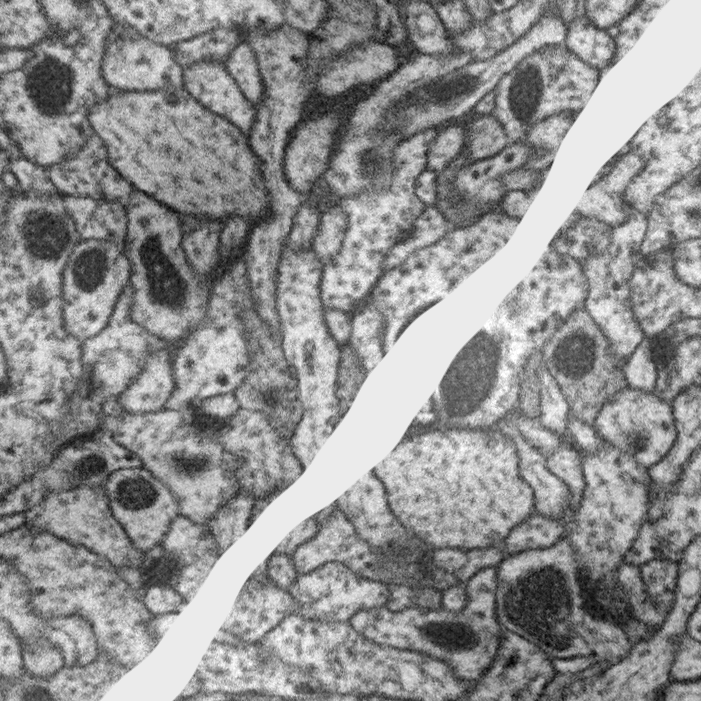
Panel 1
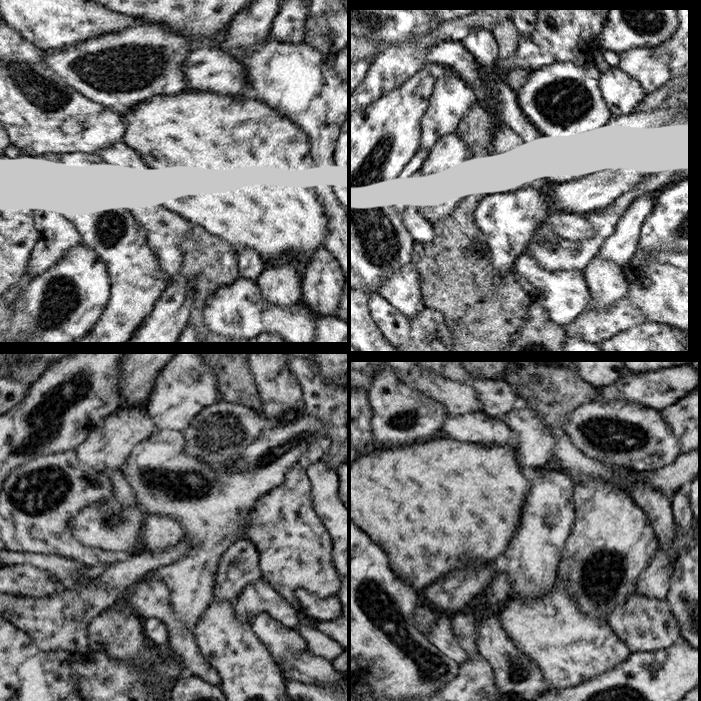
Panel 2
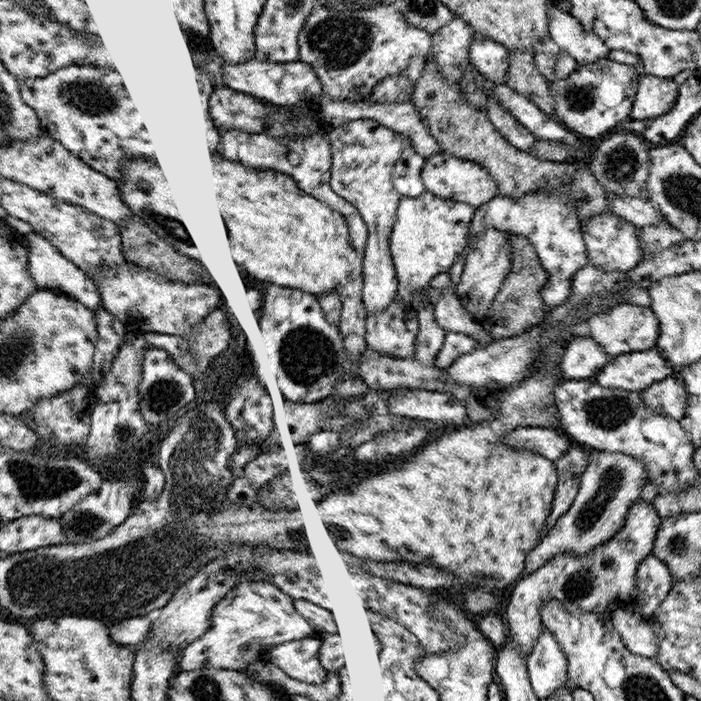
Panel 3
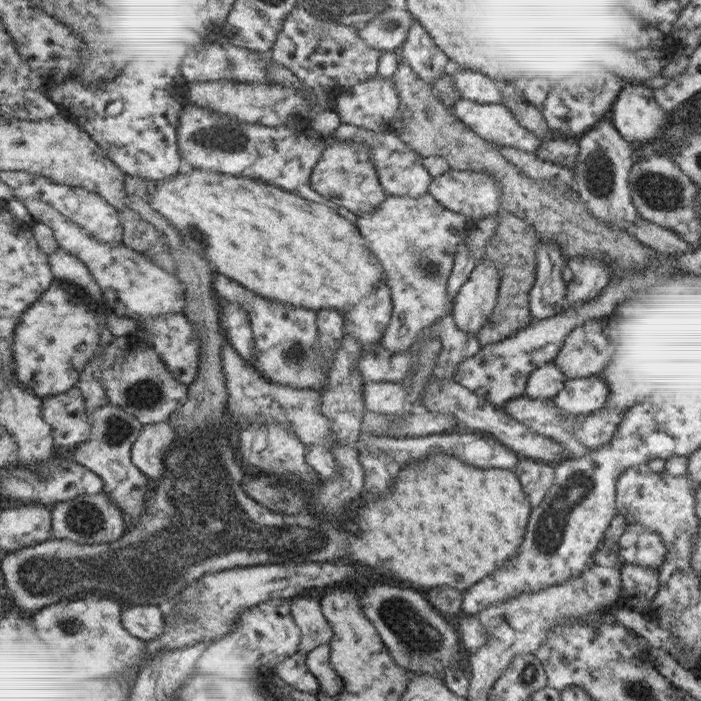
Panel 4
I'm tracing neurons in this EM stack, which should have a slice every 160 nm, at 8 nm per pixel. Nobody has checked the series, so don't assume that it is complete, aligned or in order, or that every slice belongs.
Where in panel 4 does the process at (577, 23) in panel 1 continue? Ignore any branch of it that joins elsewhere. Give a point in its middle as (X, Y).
(638, 116)

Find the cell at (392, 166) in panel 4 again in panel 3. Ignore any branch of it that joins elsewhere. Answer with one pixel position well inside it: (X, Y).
(409, 171)

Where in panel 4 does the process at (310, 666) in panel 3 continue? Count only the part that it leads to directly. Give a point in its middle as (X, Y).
(294, 672)

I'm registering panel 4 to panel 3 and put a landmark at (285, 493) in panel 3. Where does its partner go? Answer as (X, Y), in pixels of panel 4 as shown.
(297, 492)

